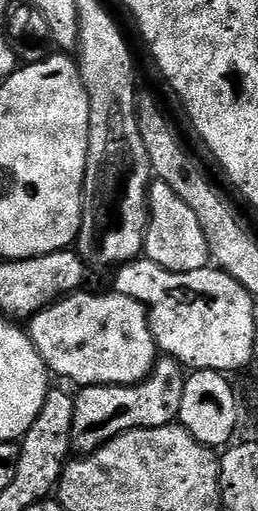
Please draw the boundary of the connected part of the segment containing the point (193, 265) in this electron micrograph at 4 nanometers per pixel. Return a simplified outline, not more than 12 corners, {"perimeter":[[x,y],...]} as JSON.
{"perimeter":[[151,185],[145,255],[175,275],[212,262],[197,213]]}

